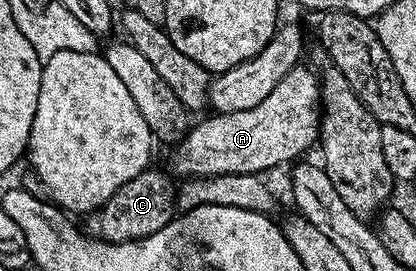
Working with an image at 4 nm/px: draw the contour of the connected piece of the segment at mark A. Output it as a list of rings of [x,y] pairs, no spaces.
[[[298,66],[283,77],[259,106],[251,106],[251,110],[209,114],[206,120],[198,124],[196,121],[185,133],[184,140],[172,149],[172,171],[181,178],[265,174],[268,168],[288,165],[304,157],[301,155],[318,143],[320,131],[321,82],[318,73],[312,67]]]

